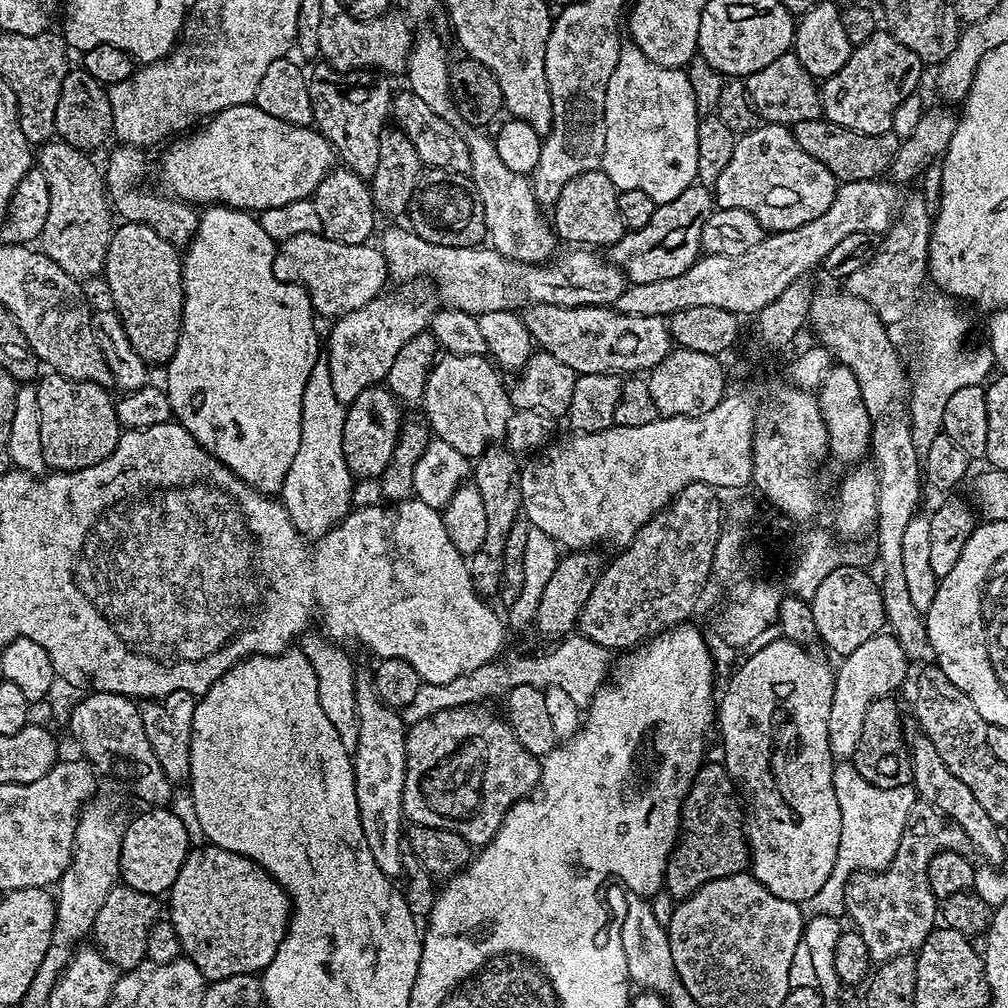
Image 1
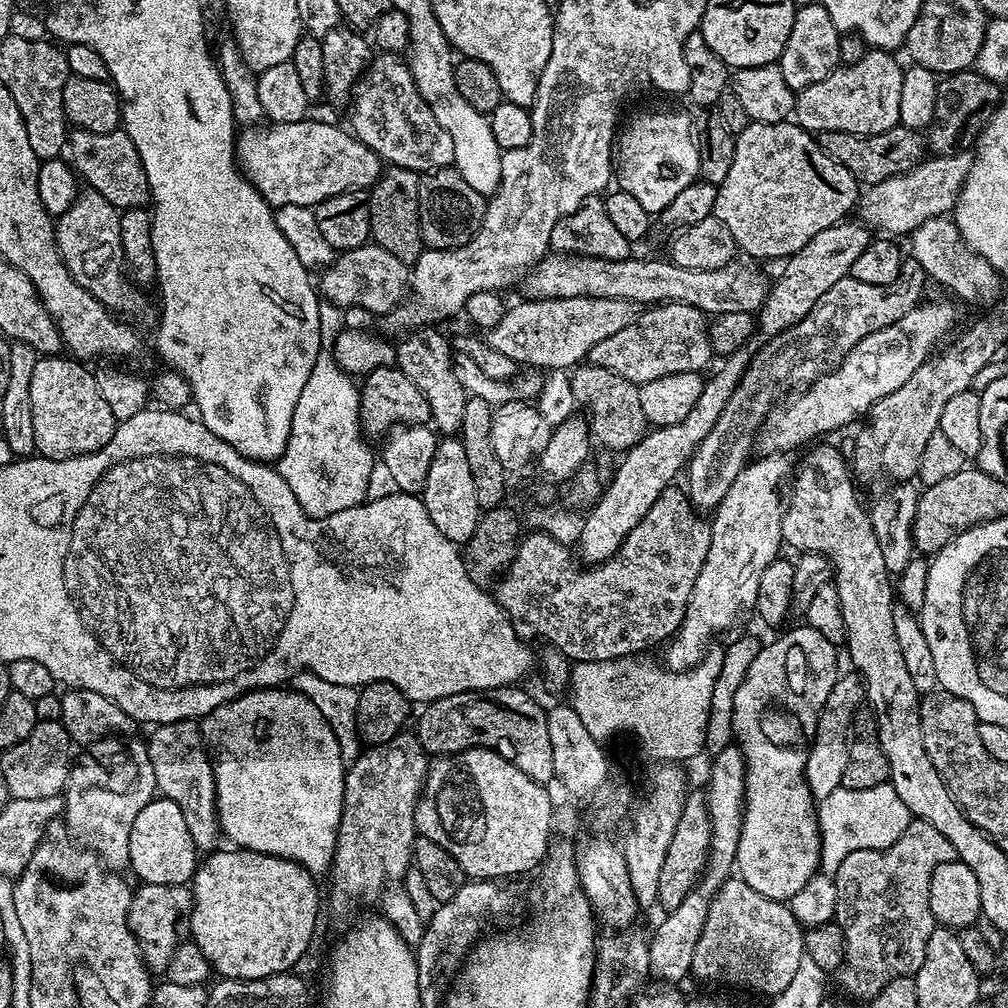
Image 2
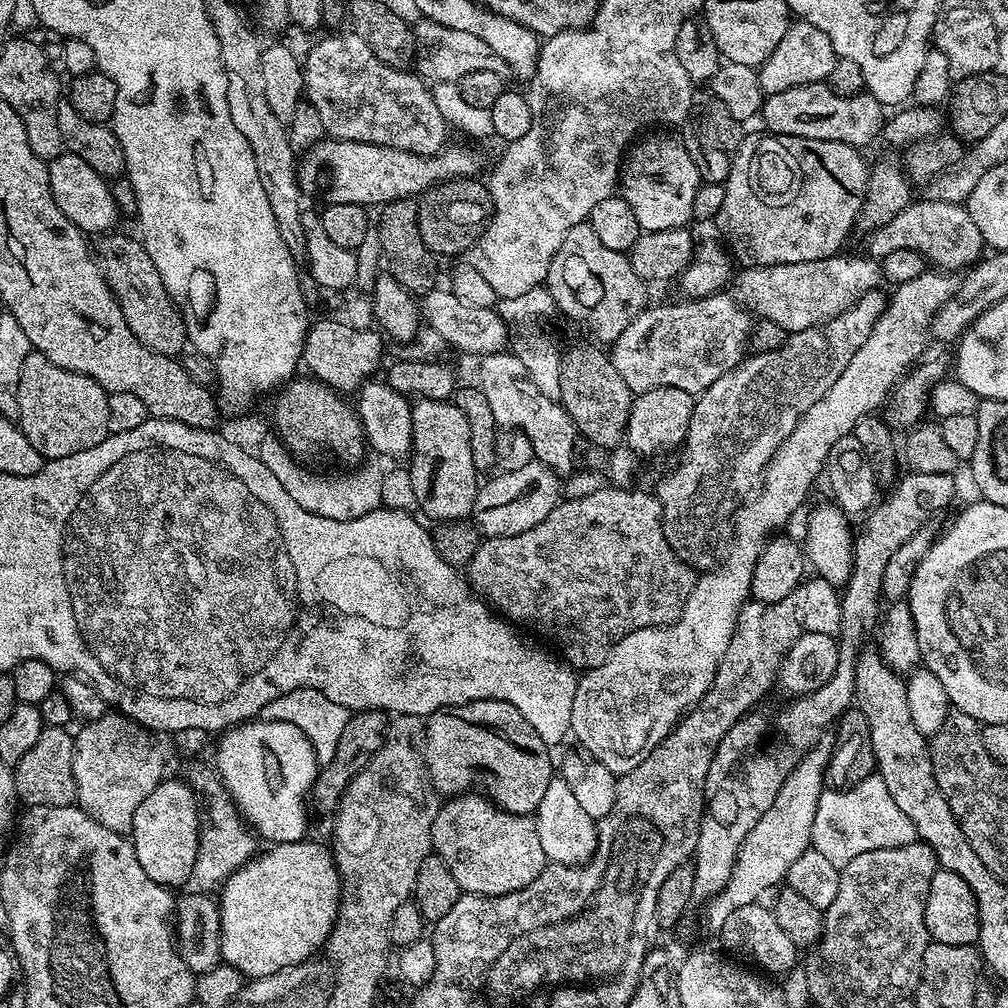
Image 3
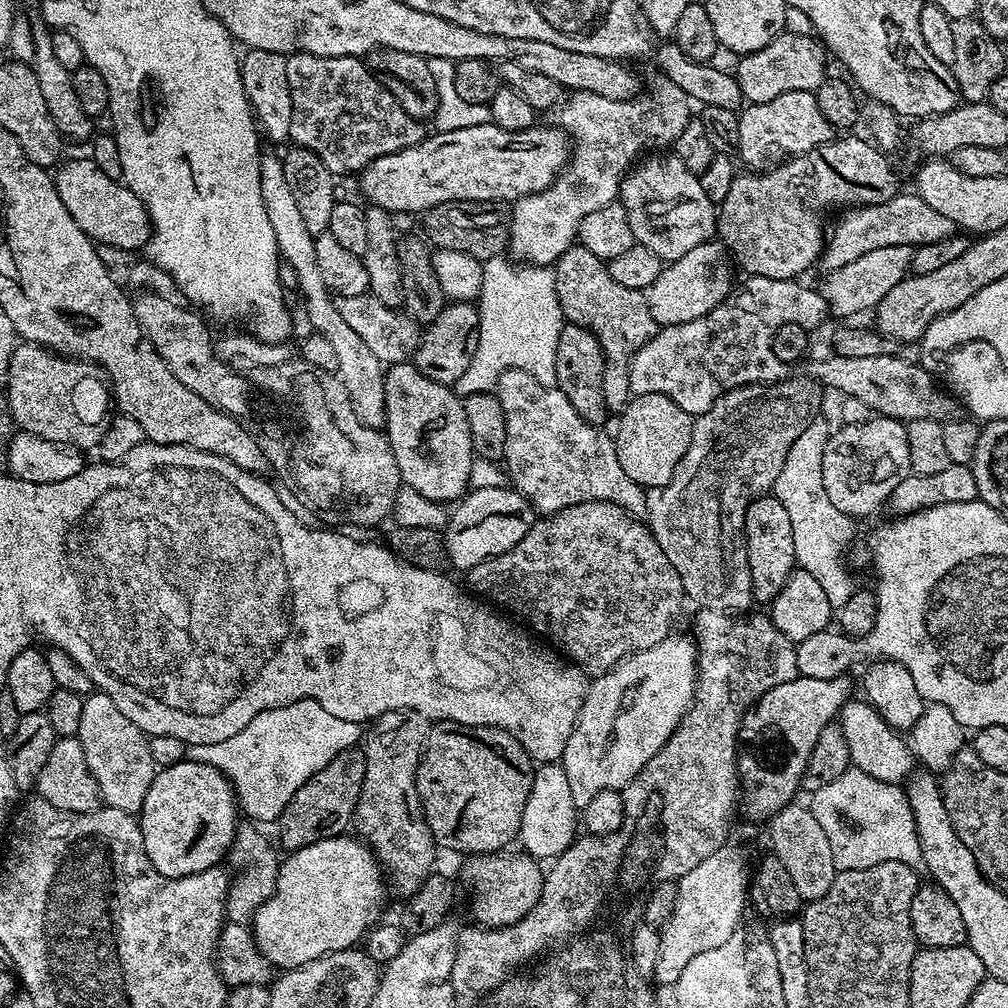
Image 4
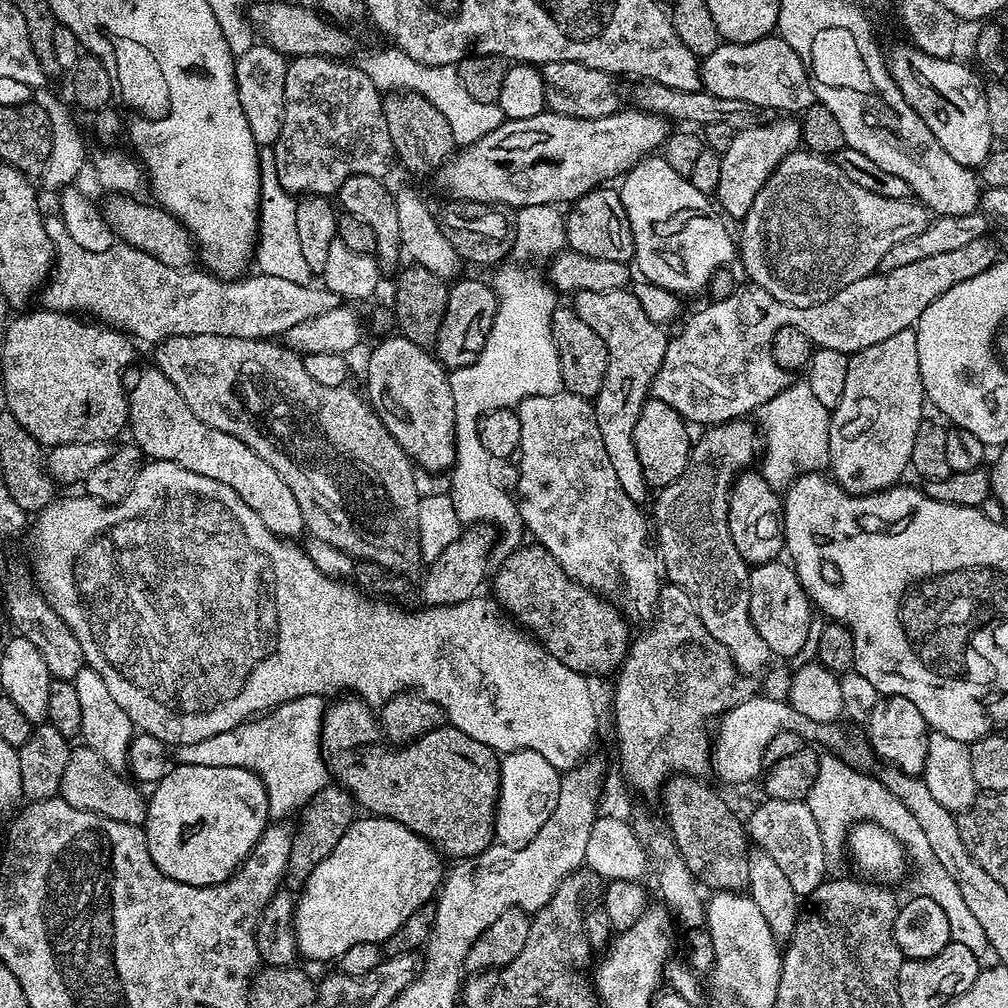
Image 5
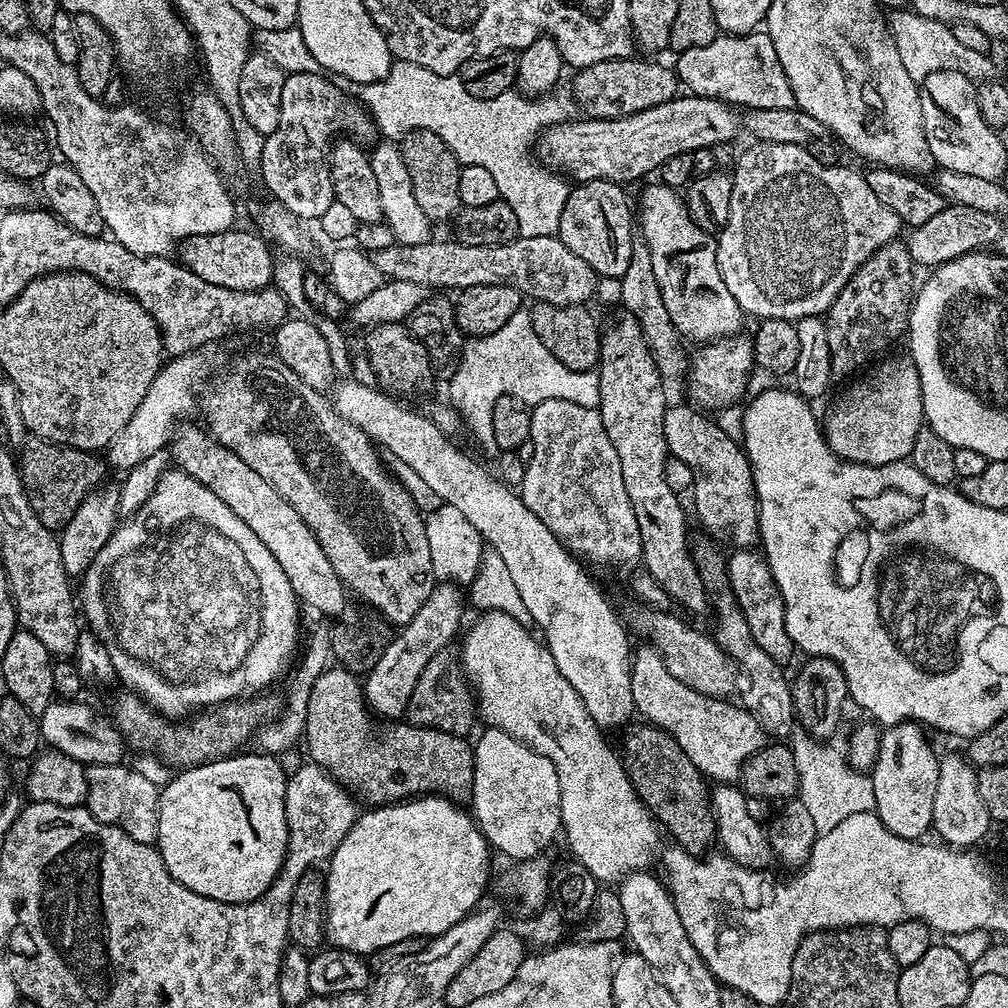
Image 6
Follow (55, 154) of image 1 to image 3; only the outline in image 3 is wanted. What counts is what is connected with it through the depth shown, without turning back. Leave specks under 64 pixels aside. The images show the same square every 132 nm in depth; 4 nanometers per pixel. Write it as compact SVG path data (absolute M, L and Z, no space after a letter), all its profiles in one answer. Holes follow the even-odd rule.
M120 230L101 235L97 240L100 241L97 244L95 241L94 255L100 265L100 272L118 306L122 306L126 326L130 326L134 338L158 354L179 357L180 351L188 344L184 315L166 294L166 286L162 286L162 278L158 278L158 270L154 262L150 262L150 254L146 254L144 245L135 235L123 236Z

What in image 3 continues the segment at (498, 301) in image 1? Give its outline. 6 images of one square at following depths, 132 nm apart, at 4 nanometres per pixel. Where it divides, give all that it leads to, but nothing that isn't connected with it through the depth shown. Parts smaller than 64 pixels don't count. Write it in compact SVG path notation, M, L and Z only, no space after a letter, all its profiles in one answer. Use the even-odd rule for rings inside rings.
M864 254L844 255L827 256L814 262L741 267L734 276L735 295L749 313L770 322L778 322L785 333L815 328L845 312L867 292L875 292L881 287L881 265L875 259Z

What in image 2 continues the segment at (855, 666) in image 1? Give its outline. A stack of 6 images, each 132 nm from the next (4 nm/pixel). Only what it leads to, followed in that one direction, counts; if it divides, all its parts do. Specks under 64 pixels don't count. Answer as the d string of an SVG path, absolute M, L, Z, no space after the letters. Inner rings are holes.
M841 675L836 681L834 690L830 690L830 698L826 698L826 706L818 718L816 733L810 746L810 754L806 758L804 780L817 801L822 801L836 788L842 785L842 774L846 774L848 761L848 735L852 729L852 719L856 709L861 707L865 699L864 685L859 675Z

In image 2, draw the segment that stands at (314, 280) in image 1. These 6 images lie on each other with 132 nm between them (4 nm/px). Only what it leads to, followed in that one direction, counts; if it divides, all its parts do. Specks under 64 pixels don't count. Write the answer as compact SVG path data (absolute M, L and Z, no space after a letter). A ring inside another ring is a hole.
M375 242L360 248L340 252L336 259L319 273L318 292L323 299L334 302L339 308L361 308L364 312L393 312L410 291L410 268L403 264L390 250L382 250Z

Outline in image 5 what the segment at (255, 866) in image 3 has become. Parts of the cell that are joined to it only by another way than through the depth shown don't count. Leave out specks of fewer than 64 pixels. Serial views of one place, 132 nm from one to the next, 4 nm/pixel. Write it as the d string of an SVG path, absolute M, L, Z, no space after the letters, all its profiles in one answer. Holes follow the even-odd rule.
M371 814L365 815L363 818L365 820L353 819L352 825L346 830L346 834L342 834L338 846L334 846L334 850L330 850L330 854L326 858L322 858L322 862L318 862L318 866L314 866L310 878L306 878L304 887L298 893L292 914L292 925L296 931L296 951L303 959L305 956L308 960L332 960L332 962L336 962L339 961L342 954L346 954L346 950L350 950L350 946L358 946L362 942L383 945L384 941L406 922L410 914L414 914L420 907L427 905L440 891L441 883L446 875L446 868L440 865L442 856L437 849L433 848L428 841L423 840L411 828L407 828L405 824L388 820L384 816Z

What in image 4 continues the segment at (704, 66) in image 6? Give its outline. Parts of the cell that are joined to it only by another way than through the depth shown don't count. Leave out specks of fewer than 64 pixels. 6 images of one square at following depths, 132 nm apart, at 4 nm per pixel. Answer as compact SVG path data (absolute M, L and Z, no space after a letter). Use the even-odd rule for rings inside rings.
M787 30L775 36L762 50L745 52L734 67L734 75L742 90L744 100L748 104L770 102L770 98L778 98L778 94L790 94L790 90L806 90L815 92L826 78L824 72L825 49L819 39L802 32Z

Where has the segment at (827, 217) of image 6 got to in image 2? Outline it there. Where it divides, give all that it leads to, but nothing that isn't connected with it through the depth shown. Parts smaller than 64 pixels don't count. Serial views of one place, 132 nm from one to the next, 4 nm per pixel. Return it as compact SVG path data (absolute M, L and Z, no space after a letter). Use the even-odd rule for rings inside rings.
M948 216L930 218L930 222L922 222L918 230L910 233L911 240L911 259L918 261L929 281L945 284L954 295L964 300L977 300L980 304L986 304L984 306L992 306L1000 299L1000 273L994 270L994 266L990 266L990 262L986 262L986 258L982 258L982 254L968 248L955 219Z

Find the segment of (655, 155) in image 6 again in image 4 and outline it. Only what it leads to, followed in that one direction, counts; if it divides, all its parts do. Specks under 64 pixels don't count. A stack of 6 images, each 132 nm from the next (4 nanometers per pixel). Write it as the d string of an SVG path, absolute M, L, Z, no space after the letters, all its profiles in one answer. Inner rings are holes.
M465 123L462 130L449 127L437 136L425 135L419 144L406 150L398 150L394 154L382 154L382 158L374 158L359 173L360 188L368 199L369 205L384 208L387 212L417 212L423 214L439 204L457 202L496 202L492 200L508 200L515 202L522 196L540 192L556 180L556 175L564 168L570 155L570 142L557 127L540 128L533 126L526 130L511 132L502 130L497 124Z

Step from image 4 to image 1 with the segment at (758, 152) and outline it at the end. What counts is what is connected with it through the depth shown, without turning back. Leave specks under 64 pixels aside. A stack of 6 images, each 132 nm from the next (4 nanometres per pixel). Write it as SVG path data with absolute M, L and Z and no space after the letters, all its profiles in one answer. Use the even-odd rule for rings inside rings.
M877 30L866 42L855 45L842 70L838 74L828 77L822 84L822 116L832 124L842 126L846 130L854 130L858 134L886 134L892 131L894 110L898 110L900 103L913 95L920 84L920 75L926 71L925 65L902 42L892 37L887 30Z

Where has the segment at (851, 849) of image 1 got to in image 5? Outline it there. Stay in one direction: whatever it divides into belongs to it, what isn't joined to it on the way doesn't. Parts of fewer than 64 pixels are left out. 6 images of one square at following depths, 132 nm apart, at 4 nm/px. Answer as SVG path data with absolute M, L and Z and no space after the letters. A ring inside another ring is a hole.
M824 754L818 760L818 778L814 778L814 786L808 792L807 803L810 806L810 814L814 814L814 822L818 822L818 830L822 834L822 846L825 857L832 858L846 848L848 834L853 825L861 822L876 824L882 830L886 830L904 848L905 857L910 861L910 876L912 872L911 891L917 896L929 896L942 906L942 914L946 914L948 929L952 935L953 944L961 944L971 950L974 955L981 958L989 955L988 939L982 931L974 914L966 906L954 878L946 874L942 862L934 858L934 850L930 850L930 841L922 826L918 826L918 818L902 806L890 790L875 775L867 771L853 768L846 760L841 760L835 754Z

